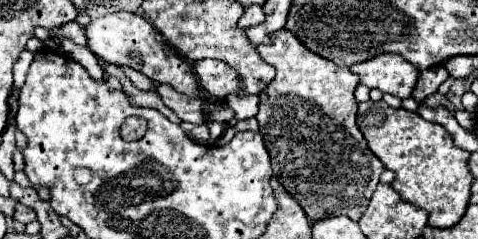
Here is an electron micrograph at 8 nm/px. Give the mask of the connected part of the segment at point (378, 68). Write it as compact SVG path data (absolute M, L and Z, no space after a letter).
M381 54L351 68L367 88L379 88L397 98L409 98L419 72L397 54Z

